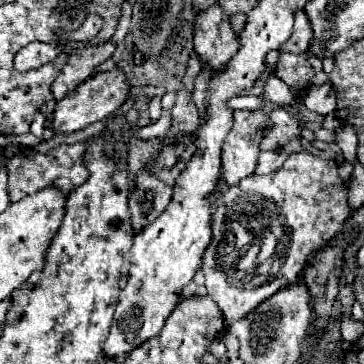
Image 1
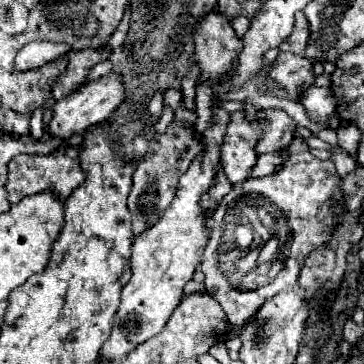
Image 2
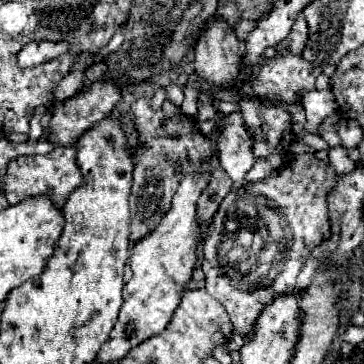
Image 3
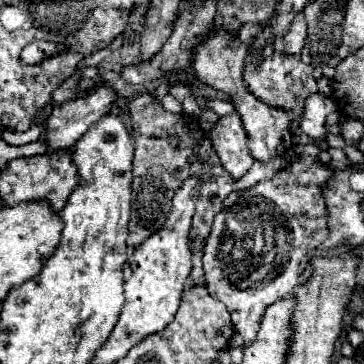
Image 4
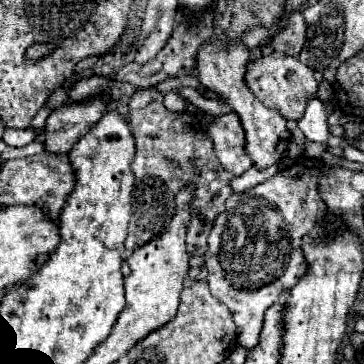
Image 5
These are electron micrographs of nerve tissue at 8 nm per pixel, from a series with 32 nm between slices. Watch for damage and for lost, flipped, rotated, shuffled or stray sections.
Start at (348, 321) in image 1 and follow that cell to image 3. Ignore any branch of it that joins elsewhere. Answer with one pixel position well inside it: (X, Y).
(354, 336)

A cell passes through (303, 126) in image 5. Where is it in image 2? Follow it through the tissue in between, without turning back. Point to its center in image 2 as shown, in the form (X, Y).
(319, 101)

